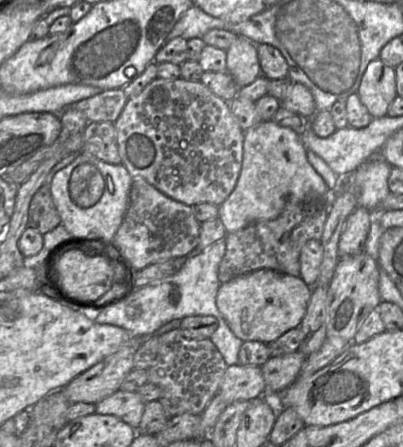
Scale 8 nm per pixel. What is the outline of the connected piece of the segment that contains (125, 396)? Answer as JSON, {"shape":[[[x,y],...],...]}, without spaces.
{"shape":[[[118,390],[96,403],[95,413],[114,415],[137,430],[144,407],[145,402],[141,400],[137,392]]]}

